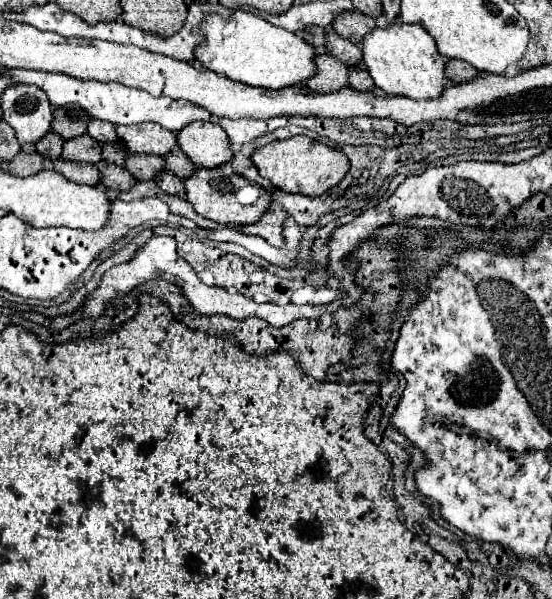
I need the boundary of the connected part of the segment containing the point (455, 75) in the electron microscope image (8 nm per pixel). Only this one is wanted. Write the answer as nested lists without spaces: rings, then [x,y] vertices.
[[[451,59],[451,61],[447,63],[445,75],[447,75],[453,83],[467,83],[467,81],[473,81],[475,77],[479,77],[481,73],[479,73],[475,67],[471,67],[469,63],[465,63],[465,61]]]

